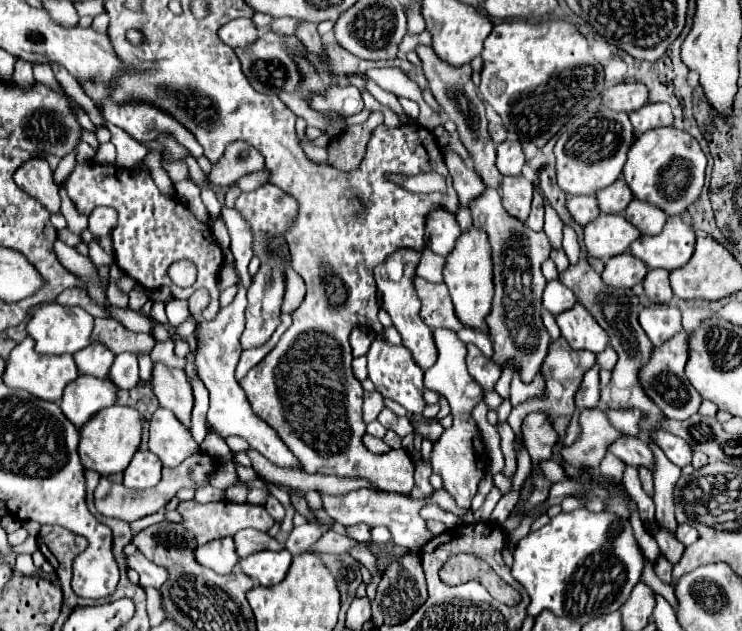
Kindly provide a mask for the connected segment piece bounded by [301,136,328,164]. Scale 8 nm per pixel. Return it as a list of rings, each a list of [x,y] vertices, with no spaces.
[[[305,136],[301,141],[301,146],[308,158],[317,164],[328,164],[327,149],[315,146],[312,143],[313,141],[307,136]]]

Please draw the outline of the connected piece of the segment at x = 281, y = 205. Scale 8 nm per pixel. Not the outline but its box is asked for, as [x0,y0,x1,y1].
[236,184,298,254]

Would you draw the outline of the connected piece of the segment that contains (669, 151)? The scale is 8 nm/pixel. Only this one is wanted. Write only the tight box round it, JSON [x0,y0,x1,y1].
[622,128,706,216]

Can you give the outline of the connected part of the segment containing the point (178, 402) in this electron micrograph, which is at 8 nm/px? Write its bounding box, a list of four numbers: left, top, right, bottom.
[152,362,194,426]

